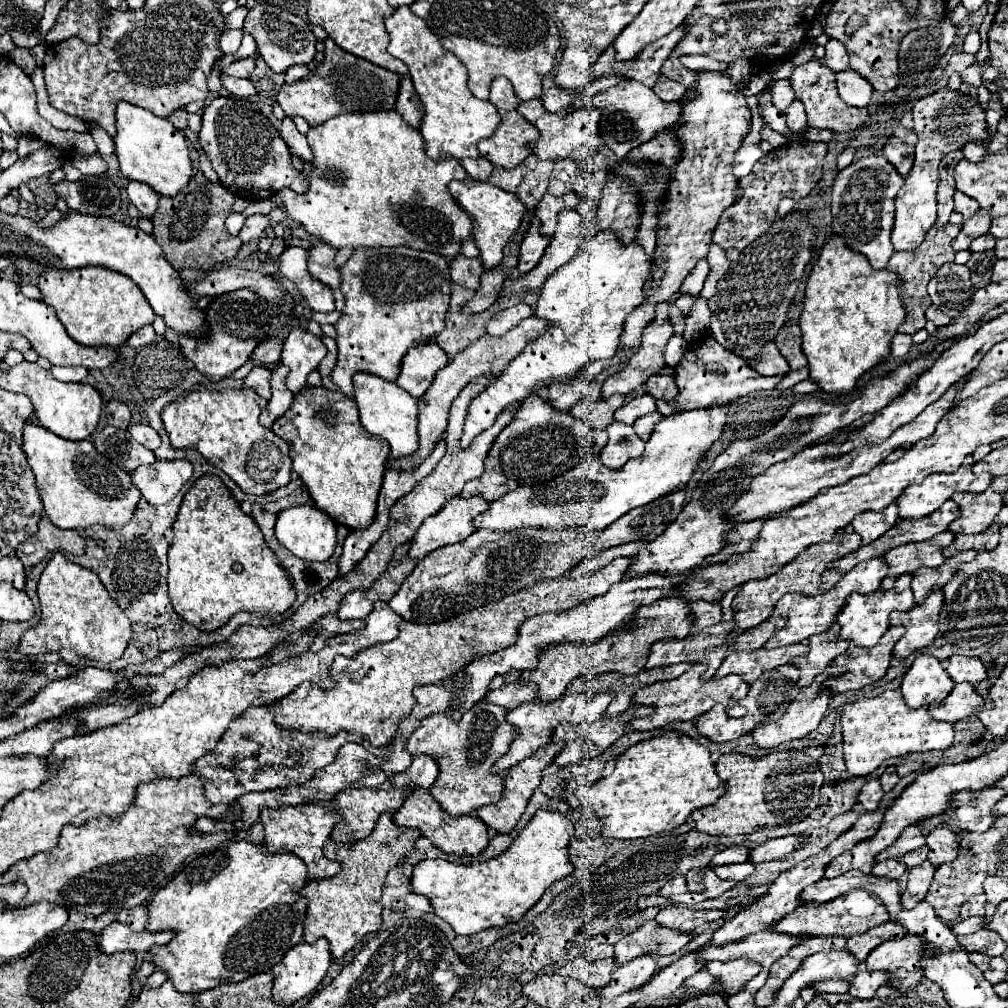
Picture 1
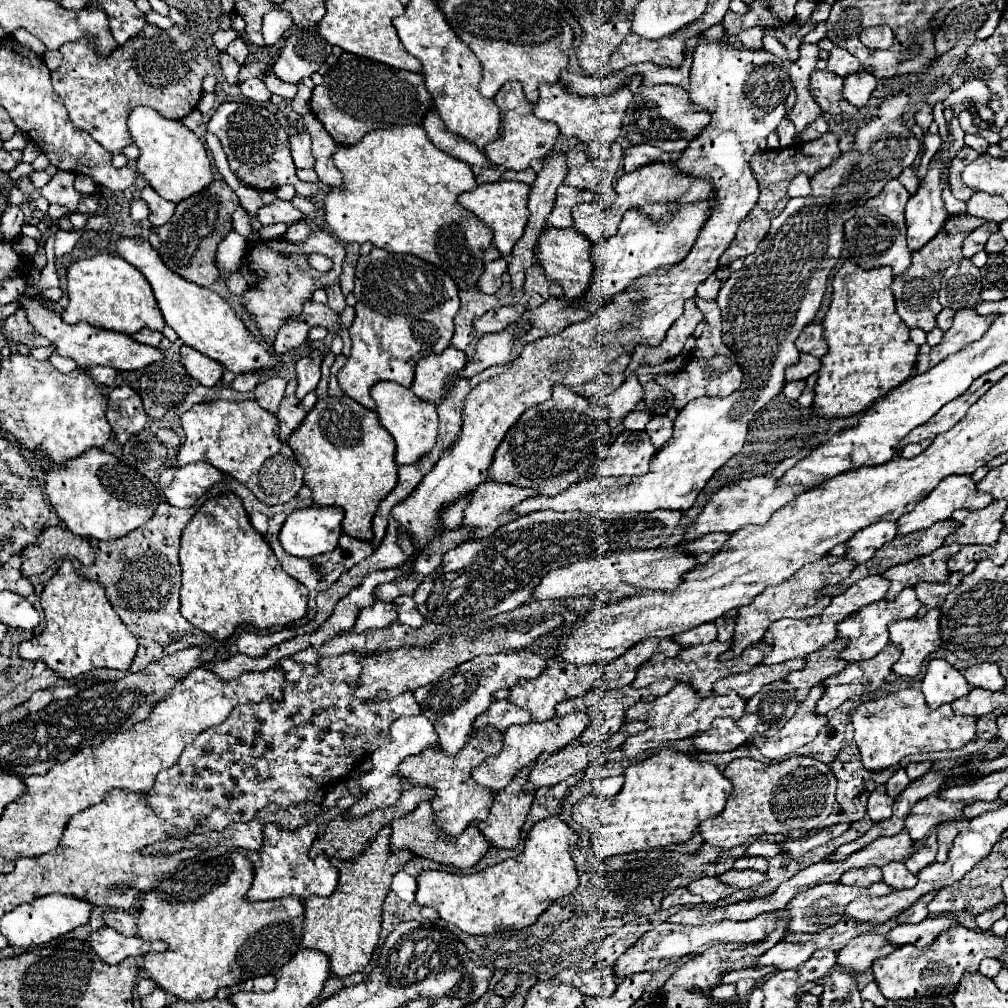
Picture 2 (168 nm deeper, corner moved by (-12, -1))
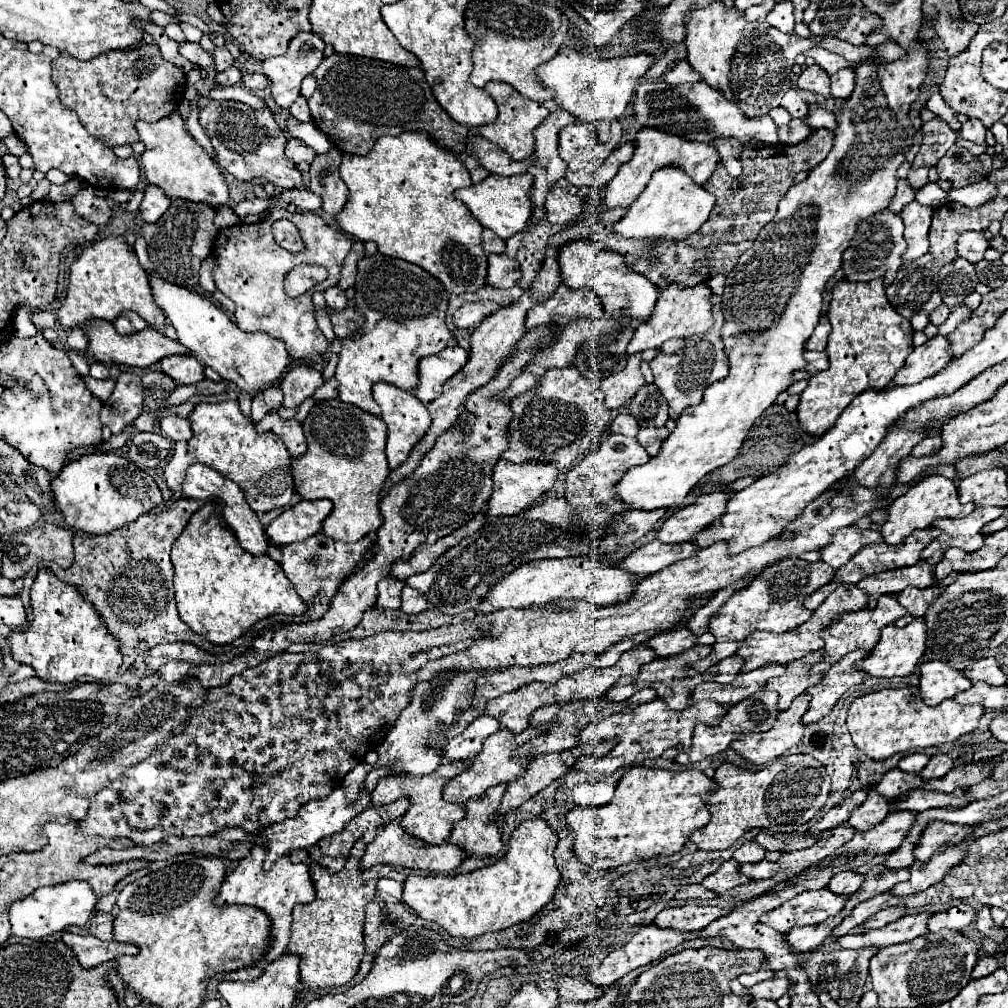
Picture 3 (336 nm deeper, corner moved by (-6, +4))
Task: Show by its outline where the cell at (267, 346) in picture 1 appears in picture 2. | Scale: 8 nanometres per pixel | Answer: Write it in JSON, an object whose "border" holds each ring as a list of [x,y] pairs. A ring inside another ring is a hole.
{"border":[[[263,370],[261,372],[249,372],[249,374],[239,374],[237,378],[235,378],[235,382],[233,384],[229,384],[231,388],[235,388],[235,390],[239,390],[239,392],[247,392],[247,390],[253,390],[257,384],[259,384],[259,380],[263,378]]]}

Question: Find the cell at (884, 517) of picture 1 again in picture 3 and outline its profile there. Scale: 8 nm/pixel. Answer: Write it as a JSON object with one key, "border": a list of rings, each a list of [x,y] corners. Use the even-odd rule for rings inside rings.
{"border":[[[847,527],[845,531],[837,531],[837,535],[833,535],[833,543],[829,543],[829,547],[823,547],[823,551],[819,551],[821,561],[839,569],[865,545],[881,543],[881,541],[883,539],[879,531],[873,531],[873,529],[863,531],[857,527]]]}

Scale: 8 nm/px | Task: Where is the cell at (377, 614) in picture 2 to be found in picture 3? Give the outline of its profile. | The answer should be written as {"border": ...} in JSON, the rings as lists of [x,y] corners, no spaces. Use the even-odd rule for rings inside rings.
{"border":[[[387,575],[385,579],[381,579],[377,607],[381,607],[381,609],[401,609],[403,587],[405,587],[405,581],[393,579],[393,575]]]}

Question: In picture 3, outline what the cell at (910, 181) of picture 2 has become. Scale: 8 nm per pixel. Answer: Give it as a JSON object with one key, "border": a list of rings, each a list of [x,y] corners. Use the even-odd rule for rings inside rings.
{"border":[[[905,179],[897,181],[897,193],[889,205],[889,209],[893,209],[893,213],[901,213],[901,209],[915,199],[915,191],[909,187],[909,183]]]}

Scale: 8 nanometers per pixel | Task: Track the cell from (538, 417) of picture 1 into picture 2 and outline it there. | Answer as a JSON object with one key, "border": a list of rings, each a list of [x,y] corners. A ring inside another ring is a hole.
{"border":[[[555,384],[553,396],[547,402],[529,408],[515,426],[511,426],[495,452],[489,480],[531,488],[539,496],[555,496],[589,474],[589,470],[607,454],[613,440],[607,424],[607,410],[603,406],[591,404],[587,398]]]}

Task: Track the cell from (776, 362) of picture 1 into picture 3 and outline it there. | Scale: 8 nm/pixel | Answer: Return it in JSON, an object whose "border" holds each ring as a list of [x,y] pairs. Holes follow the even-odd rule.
{"border":[[[805,351],[803,357],[805,357],[805,361],[807,361],[807,367],[801,369],[801,371],[797,371],[797,373],[793,375],[795,381],[809,379],[809,377],[813,377],[815,373],[825,371],[825,369],[829,367],[829,357],[827,357],[825,351],[821,351],[821,353],[817,353],[817,351]]]}

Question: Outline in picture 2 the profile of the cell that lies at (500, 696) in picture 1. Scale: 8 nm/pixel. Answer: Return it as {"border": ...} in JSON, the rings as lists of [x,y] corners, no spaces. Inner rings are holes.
{"border":[[[495,700],[495,702],[491,702],[491,708],[485,714],[477,716],[473,728],[493,724],[495,728],[507,730],[513,724],[527,724],[527,722],[531,722],[529,712],[523,712],[523,708],[515,708],[515,704],[511,704],[507,700]]]}

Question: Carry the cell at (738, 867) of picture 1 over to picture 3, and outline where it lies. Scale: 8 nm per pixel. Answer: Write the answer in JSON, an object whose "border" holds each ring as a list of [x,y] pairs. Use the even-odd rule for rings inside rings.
{"border":[[[749,841],[733,853],[733,859],[737,859],[739,863],[757,863],[757,861],[765,859],[765,853],[767,851],[757,841]]]}

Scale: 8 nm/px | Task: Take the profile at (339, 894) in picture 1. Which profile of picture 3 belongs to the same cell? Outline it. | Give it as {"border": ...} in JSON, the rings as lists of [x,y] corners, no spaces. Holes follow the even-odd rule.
{"border":[[[359,839],[341,873],[331,875],[325,867],[309,865],[309,875],[315,887],[315,901],[309,905],[297,905],[293,909],[291,941],[287,953],[299,955],[299,975],[305,987],[339,987],[353,979],[359,969],[365,945],[363,945],[363,919],[365,905],[375,895],[375,883],[381,865],[367,871],[359,871],[359,861],[365,853],[365,841]]]}

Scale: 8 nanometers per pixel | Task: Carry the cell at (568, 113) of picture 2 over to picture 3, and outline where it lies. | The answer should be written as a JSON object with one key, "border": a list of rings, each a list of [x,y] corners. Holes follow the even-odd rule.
{"border":[[[565,47],[551,61],[537,67],[537,77],[545,87],[555,89],[555,103],[559,107],[573,113],[579,121],[595,125],[597,135],[605,141],[609,139],[611,121],[625,111],[641,77],[647,73],[649,67],[653,67],[653,63],[655,57],[651,53],[633,53],[617,55],[611,59],[599,59],[585,51]]]}

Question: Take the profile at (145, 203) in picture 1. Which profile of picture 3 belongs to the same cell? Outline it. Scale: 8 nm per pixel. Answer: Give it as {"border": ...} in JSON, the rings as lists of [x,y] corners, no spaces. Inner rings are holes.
{"border":[[[147,185],[145,187],[145,197],[143,197],[141,207],[139,207],[139,213],[147,223],[153,223],[169,209],[169,205],[171,205],[171,199],[159,187]]]}

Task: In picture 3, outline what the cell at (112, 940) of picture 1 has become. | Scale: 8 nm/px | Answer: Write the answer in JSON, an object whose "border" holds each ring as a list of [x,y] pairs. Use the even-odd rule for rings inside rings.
{"border":[[[63,933],[61,941],[67,947],[73,949],[73,953],[77,955],[77,961],[85,969],[91,969],[91,967],[97,967],[101,963],[113,961],[121,955],[137,955],[137,951],[139,951],[135,945],[117,943],[117,941],[99,941],[93,935]]]}

